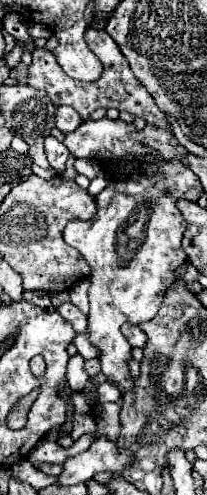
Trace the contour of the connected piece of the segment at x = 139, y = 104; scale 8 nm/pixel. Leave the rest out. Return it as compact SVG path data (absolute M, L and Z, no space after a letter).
M88 28L86 44L90 46L90 50L98 56L98 60L104 66L102 76L96 82L80 82L80 80L70 78L60 68L60 64L56 62L54 54L50 50L36 48L32 52L32 64L28 68L28 86L32 86L36 90L44 90L56 106L64 106L64 104L72 106L80 114L82 120L88 120L96 108L116 108L120 112L130 112L136 118L144 118L148 126L158 126L158 128L166 128L168 132L172 132L172 124L170 124L168 116L156 106L156 102L152 100L148 90L134 78L124 54L120 52L118 44L110 38L110 34L106 30Z

